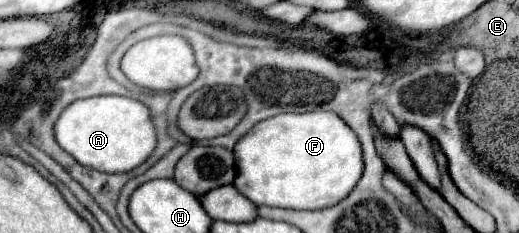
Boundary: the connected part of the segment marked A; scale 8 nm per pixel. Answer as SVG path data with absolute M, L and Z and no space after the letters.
M100 95L72 101L54 123L58 145L80 165L104 173L126 173L148 159L156 147L156 131L148 107L136 99L120 95Z

